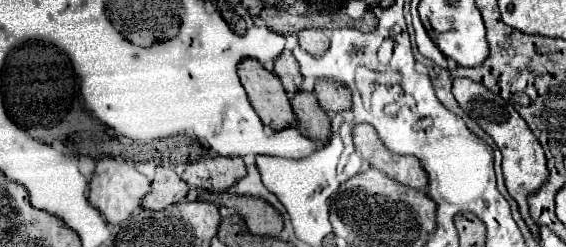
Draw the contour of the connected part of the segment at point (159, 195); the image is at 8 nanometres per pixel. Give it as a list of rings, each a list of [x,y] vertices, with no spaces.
[[[159,165],[155,171],[155,179],[151,183],[151,191],[143,197],[143,205],[147,209],[165,209],[167,205],[185,199],[189,185],[173,171],[173,167]]]

